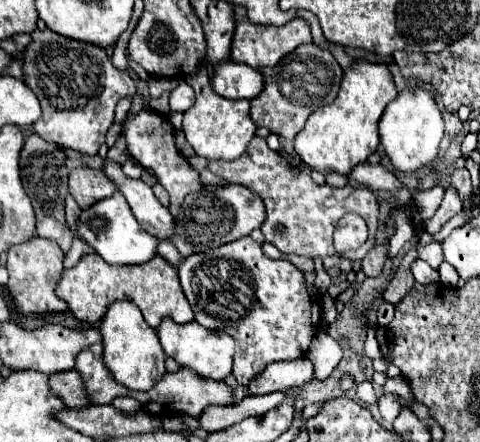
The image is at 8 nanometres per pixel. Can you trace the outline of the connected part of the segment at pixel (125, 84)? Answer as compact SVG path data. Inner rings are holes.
M52 30L32 32L32 44L24 52L24 76L26 86L42 106L42 116L34 122L34 132L44 140L88 156L98 154L98 148L104 144L118 100L136 92L132 76L116 70L106 50L64 38Z

